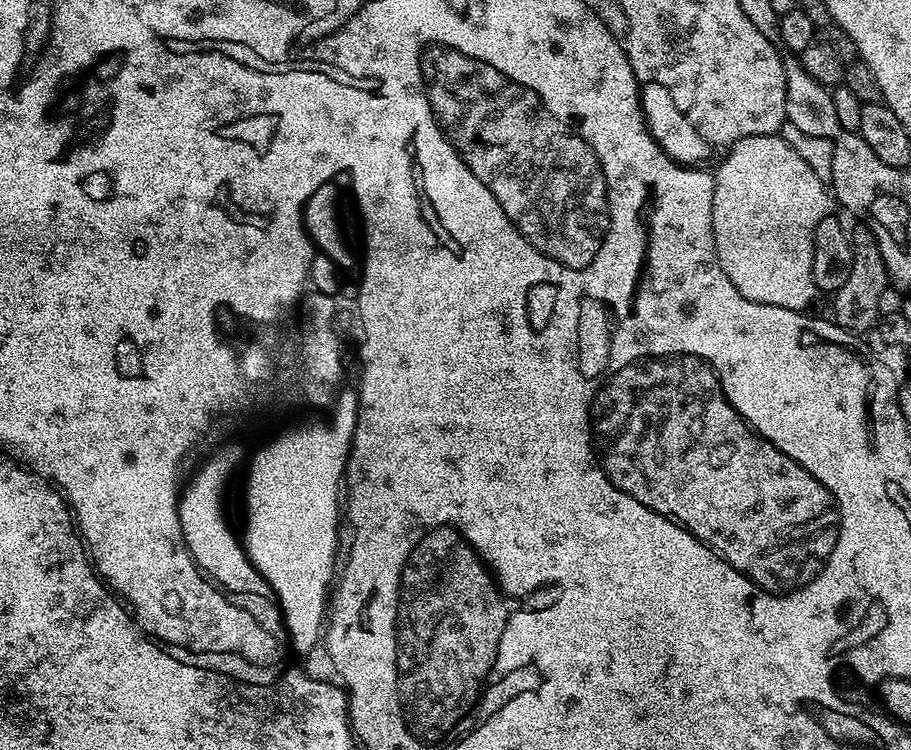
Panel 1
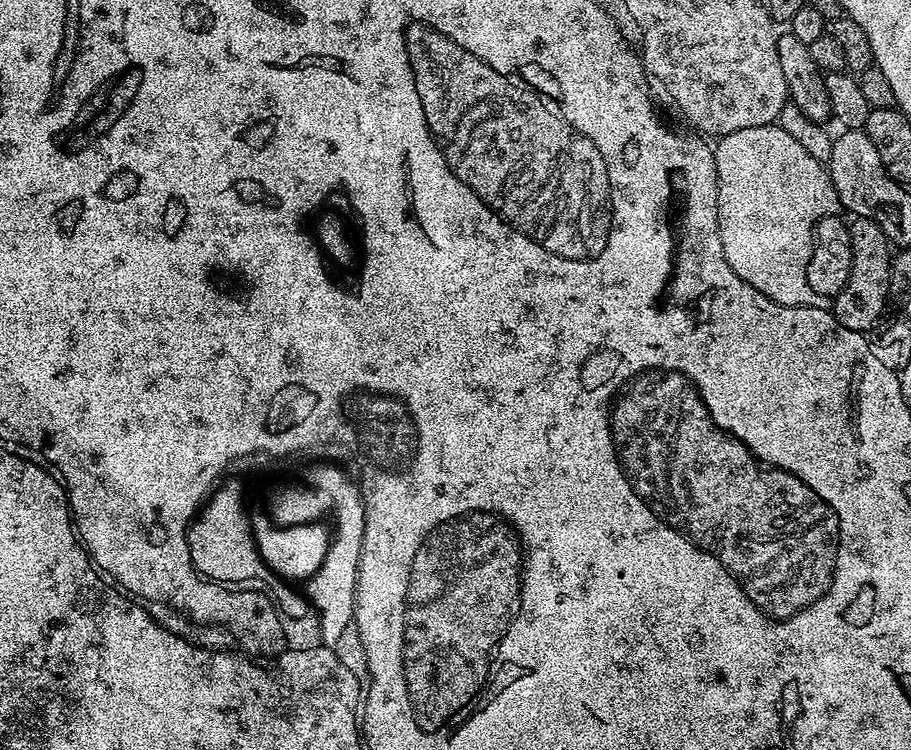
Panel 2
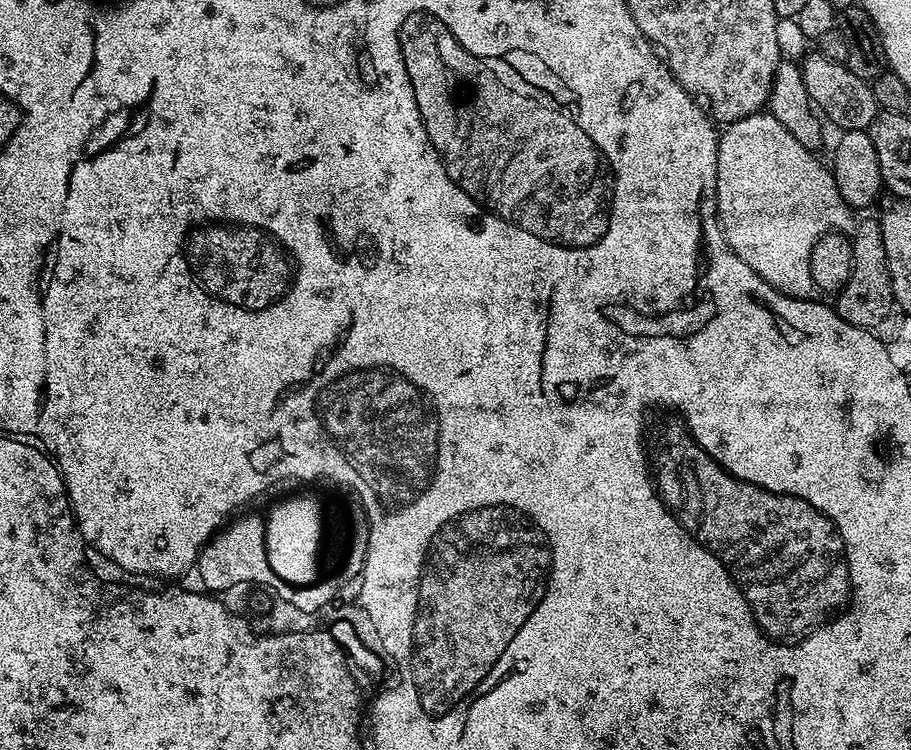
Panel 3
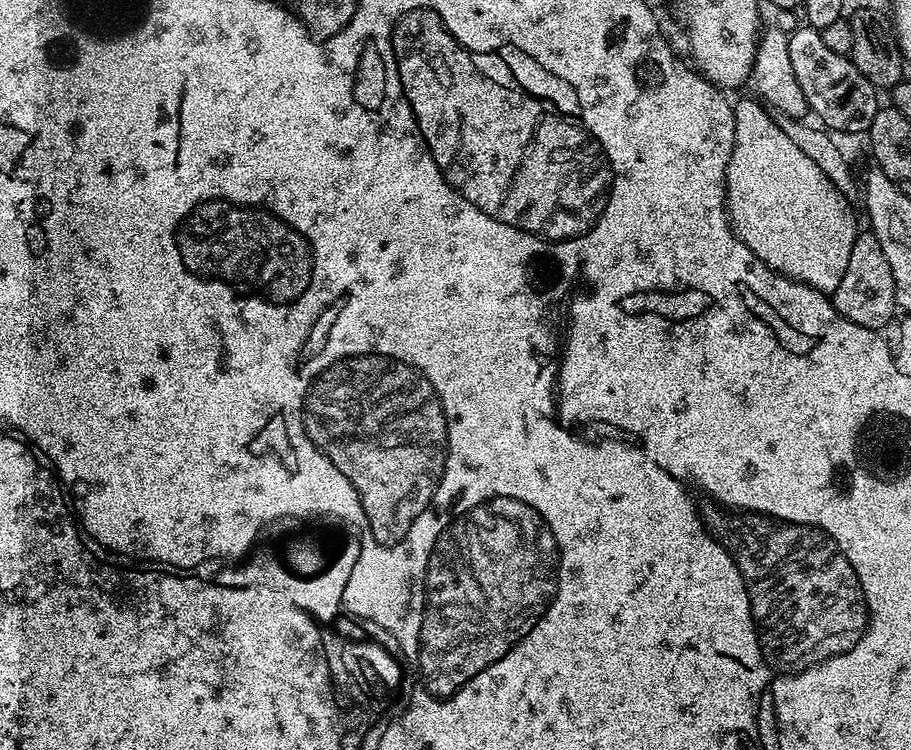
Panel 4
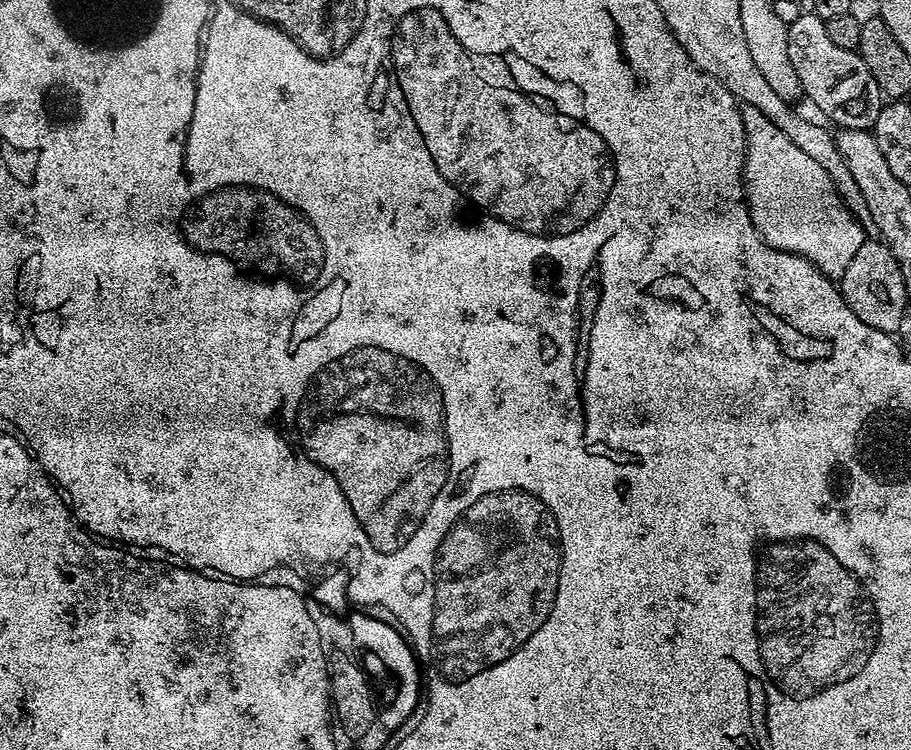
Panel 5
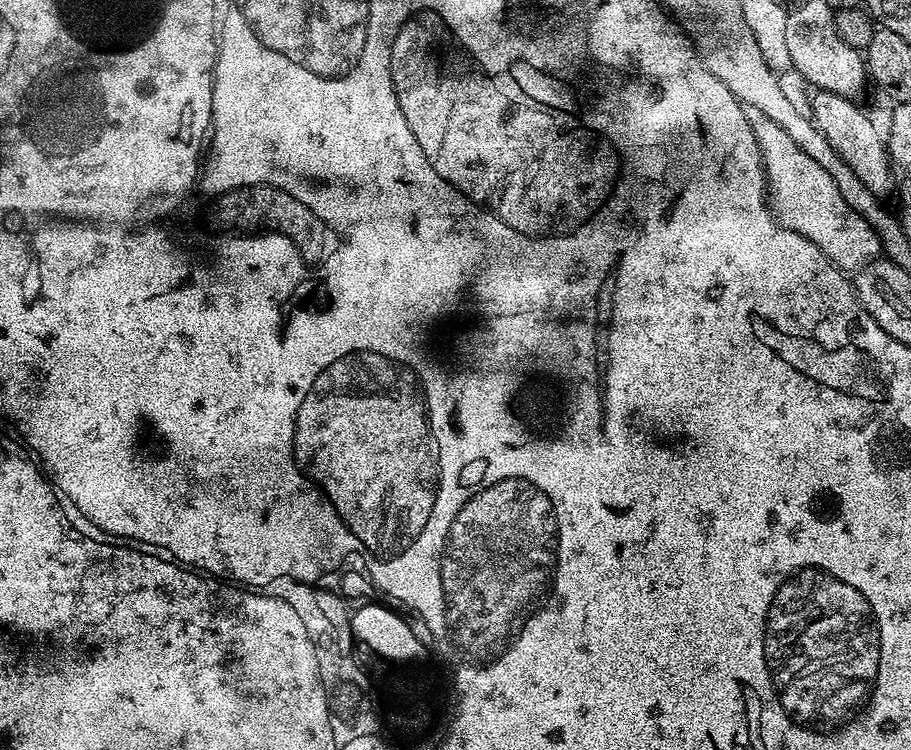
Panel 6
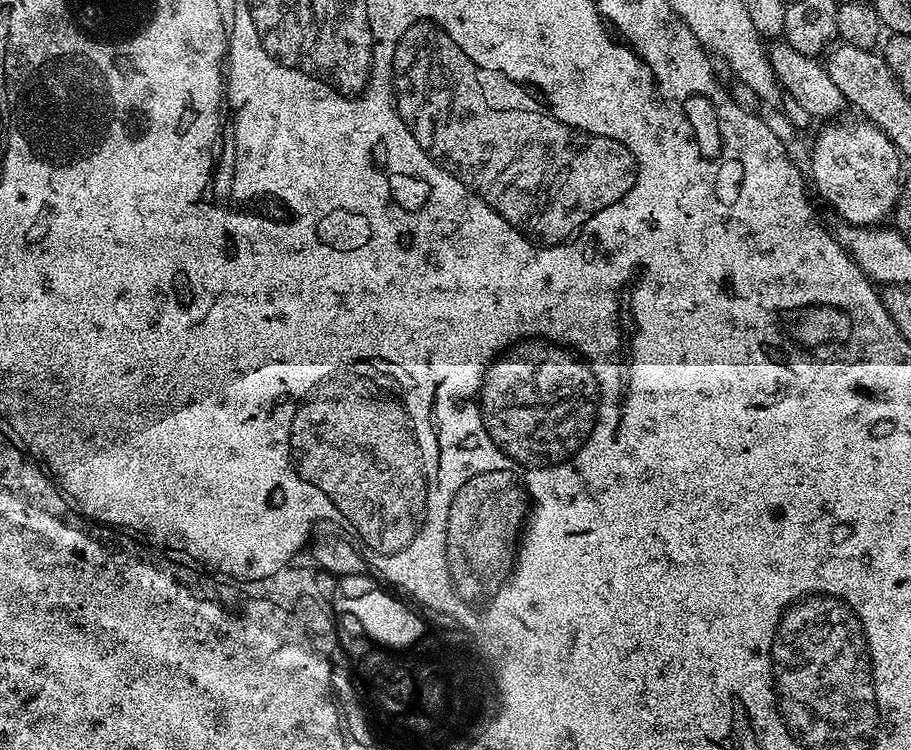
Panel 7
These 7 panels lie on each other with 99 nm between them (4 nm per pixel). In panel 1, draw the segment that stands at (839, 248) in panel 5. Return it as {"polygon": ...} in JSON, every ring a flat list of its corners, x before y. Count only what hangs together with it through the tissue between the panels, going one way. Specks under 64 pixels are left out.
{"polygon":[[779,134,742,138,727,152,728,157,714,172,712,225,718,262,722,270,726,270,726,278,738,286,738,294,742,294,742,298,804,312,811,306,812,299,818,296,811,262,814,258,815,228,834,212,834,197,829,185,819,180,805,159,792,150]]}

